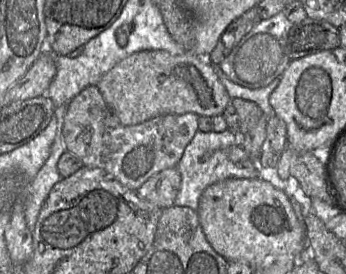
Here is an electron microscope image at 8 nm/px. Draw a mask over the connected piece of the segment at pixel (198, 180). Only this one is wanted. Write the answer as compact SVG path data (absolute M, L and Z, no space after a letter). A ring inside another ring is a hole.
M230 130L222 133L197 131L177 164L181 176L180 190L174 200L174 206L188 207L197 210L203 191L210 185L228 178L236 179L261 179L260 166L254 162L254 170L238 167L228 155L227 149L237 143L237 135Z

